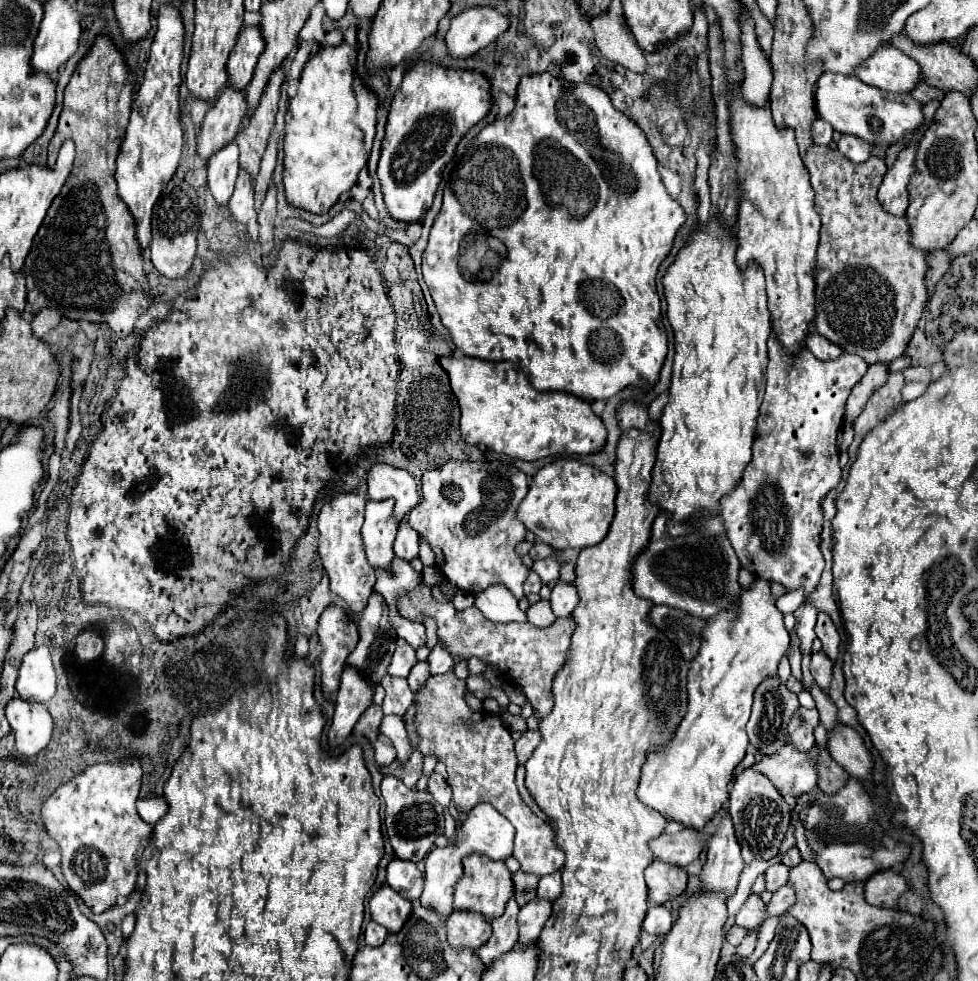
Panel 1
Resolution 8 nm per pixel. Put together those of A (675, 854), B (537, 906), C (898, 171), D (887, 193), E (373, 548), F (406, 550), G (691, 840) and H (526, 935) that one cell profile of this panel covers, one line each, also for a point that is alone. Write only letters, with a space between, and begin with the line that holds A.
A G
B H
C D
E
F

